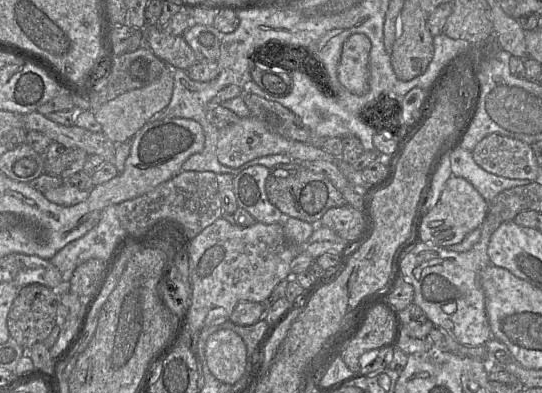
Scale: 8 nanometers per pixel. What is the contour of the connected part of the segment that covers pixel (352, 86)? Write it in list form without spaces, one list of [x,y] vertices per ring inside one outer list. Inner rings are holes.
[[[362,33],[352,34],[343,44],[338,65],[338,79],[351,93],[362,95],[369,88],[370,39]]]

